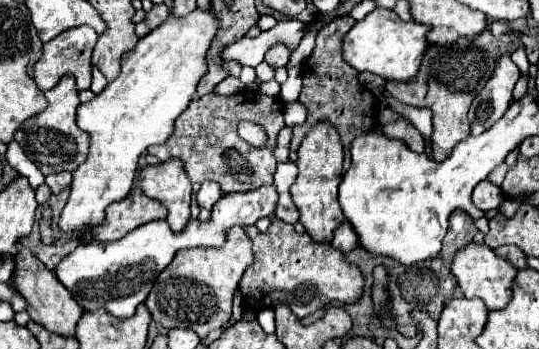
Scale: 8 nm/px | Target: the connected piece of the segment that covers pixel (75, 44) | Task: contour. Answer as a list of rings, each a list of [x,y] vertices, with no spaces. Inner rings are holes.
[[[89,27],[67,29],[65,33],[57,35],[49,43],[45,43],[43,45],[43,55],[35,63],[35,71],[33,71],[37,87],[41,91],[49,91],[49,89],[53,89],[59,83],[59,79],[63,75],[75,75],[77,89],[79,91],[89,89],[89,85],[91,85],[91,53],[93,53],[95,43],[97,43],[97,33],[93,29],[89,29]]]

